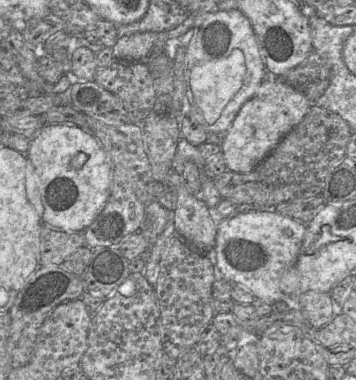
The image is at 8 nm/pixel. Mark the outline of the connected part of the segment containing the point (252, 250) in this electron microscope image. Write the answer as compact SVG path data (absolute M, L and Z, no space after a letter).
M250 211L218 219L213 250L215 266L222 278L249 290L255 298L269 303L283 301L280 288L283 273L295 264L300 252L306 224L276 211Z

